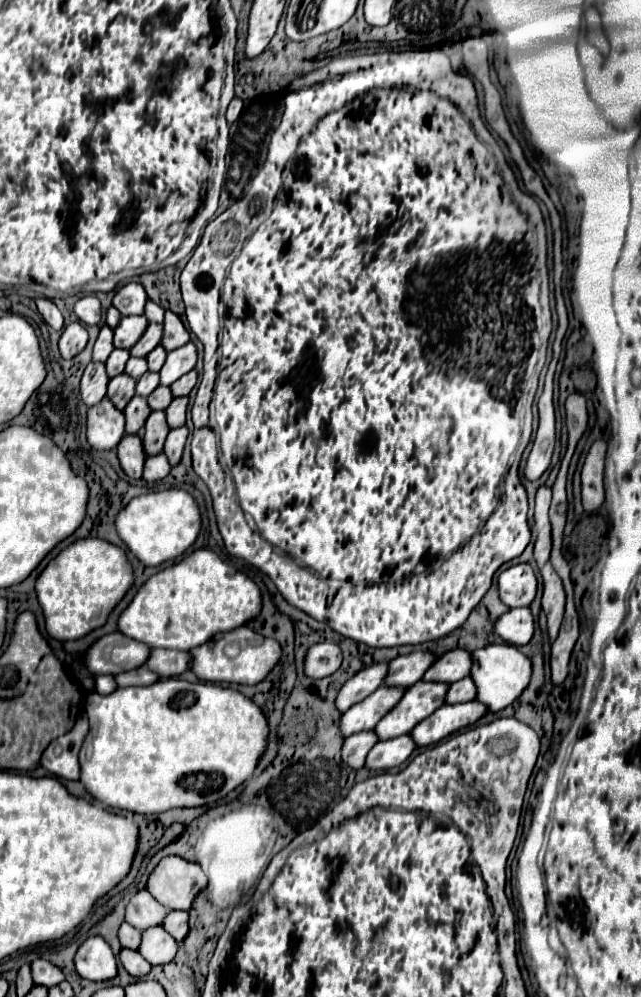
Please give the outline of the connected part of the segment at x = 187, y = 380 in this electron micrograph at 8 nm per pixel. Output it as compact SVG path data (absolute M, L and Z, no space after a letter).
M190 371L190 373L182 375L178 381L174 381L170 389L172 389L174 397L190 395L190 391L192 391L192 389L194 389L194 385L196 385L196 381L198 381L198 371Z

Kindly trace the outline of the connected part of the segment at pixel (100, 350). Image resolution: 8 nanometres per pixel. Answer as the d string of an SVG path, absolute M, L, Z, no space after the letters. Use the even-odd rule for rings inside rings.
M104 325L100 329L100 335L98 335L96 343L94 343L94 355L92 355L94 361L106 361L106 357L114 351L112 339L114 339L114 331L108 325Z

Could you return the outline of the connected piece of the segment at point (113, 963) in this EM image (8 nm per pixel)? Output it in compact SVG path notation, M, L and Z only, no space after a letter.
M90 937L76 953L76 971L90 981L110 981L118 975L118 961L102 937Z

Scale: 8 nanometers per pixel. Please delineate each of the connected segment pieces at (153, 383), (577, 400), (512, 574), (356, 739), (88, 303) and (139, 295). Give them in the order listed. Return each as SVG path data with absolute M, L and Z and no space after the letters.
M144 373L140 379L138 379L138 385L136 385L136 395L144 395L148 397L156 387L160 385L160 375L158 373Z
M572 393L566 399L566 425L568 425L568 445L576 447L588 427L588 407L580 393Z
M528 563L514 565L498 577L500 599L508 607L530 607L538 591L538 579Z
M374 731L354 733L346 739L342 749L342 761L354 769L362 769L366 761L366 753L378 743L378 735Z
M86 295L74 305L74 313L84 325L96 325L102 319L102 305L96 295Z
M130 281L116 293L114 307L120 309L122 315L144 315L146 301L146 289L138 281Z

